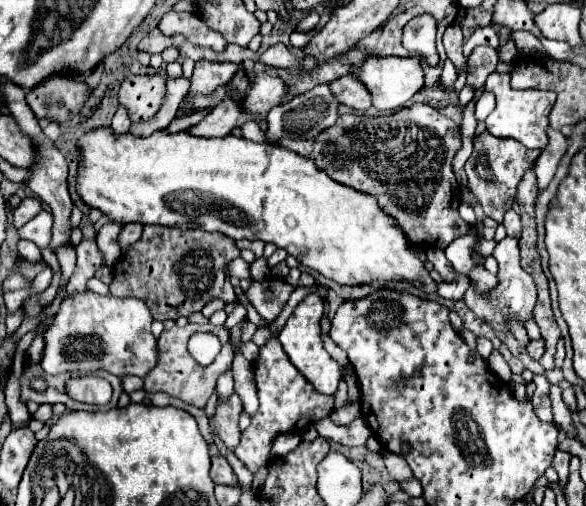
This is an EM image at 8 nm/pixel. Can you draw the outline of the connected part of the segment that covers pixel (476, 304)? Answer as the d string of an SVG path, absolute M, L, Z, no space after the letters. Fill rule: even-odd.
M505 238L501 240L495 250L493 250L495 260L499 262L499 286L489 294L489 296L479 296L475 286L471 284L469 290L465 292L463 302L483 320L487 320L495 330L499 332L509 332L509 328L503 324L503 316L517 316L519 320L529 318L533 314L533 306L537 302L537 290L535 290L535 282L533 278L521 268L519 264L519 246L515 238Z

